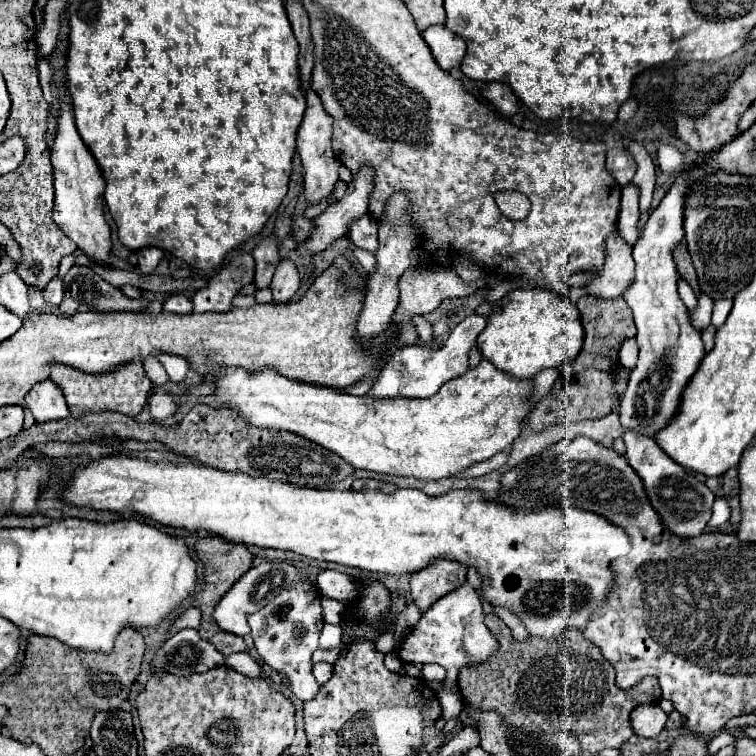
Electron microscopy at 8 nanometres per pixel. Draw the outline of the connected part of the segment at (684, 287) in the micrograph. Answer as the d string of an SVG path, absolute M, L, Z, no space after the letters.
M679 280L679 296L681 296L681 300L687 304L689 310L695 310L695 308L697 308L697 296L693 294L691 286L689 286L685 280Z

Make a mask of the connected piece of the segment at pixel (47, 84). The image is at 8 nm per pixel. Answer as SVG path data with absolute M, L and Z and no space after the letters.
M45 56L39 60L39 82L41 82L41 90L43 90L45 100L51 104L55 100L55 96L51 92L51 72L49 72L49 60Z

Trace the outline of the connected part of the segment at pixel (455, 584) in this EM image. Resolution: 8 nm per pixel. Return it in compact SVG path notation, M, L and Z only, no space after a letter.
M441 560L427 568L427 572L415 572L411 578L413 604L417 604L421 612L427 612L439 598L463 586L466 574L463 564L451 564L451 560Z

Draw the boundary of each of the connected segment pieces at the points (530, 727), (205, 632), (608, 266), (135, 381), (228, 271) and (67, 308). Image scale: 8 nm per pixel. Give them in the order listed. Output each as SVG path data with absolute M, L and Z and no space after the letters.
M495 614L485 616L491 632L495 632L501 648L495 654L495 658L473 664L471 668L463 668L459 672L459 692L463 700L479 708L483 712L497 712L503 716L503 722L511 728L533 732L533 734L557 734L557 732L573 732L581 740L581 748L585 752L601 752L605 748L621 748L623 742L631 736L631 722L629 714L641 706L641 704L653 704L661 698L659 682L653 676L647 676L631 690L619 690L615 686L615 670L613 666L603 658L599 648L591 644L579 630L567 628L563 636L555 642L547 640L535 640L533 636L527 638L527 642L517 642L511 636L511 630L505 626L501 618Z
M209 536L209 538L199 540L195 544L195 550L205 564L205 584L201 584L197 588L197 594L195 594L195 606L199 606L201 612L203 612L199 634L205 640L211 640L211 636L215 636L219 632L219 626L213 624L213 610L215 610L217 602L223 598L223 592L229 592L231 586L253 566L253 554L247 550L247 546L231 544L225 538L219 538L219 536Z
M619 228L611 232L605 240L605 264L597 272L597 278L589 278L585 290L595 298L617 298L623 294L623 288L631 284L633 276L633 256L629 254L631 246L621 236Z
M131 360L127 364L121 364L113 372L103 372L103 374L87 374L87 372L75 370L71 366L53 362L49 378L63 390L70 414L75 418L79 418L81 414L87 414L87 412L101 412L101 410L115 410L115 412L123 412L127 416L137 416L141 412L141 408L145 406L147 394L153 386L153 382L143 372L143 364L139 360Z
M237 254L217 276L211 278L209 286L193 296L193 312L229 312L233 308L235 294L249 282L253 282L253 256Z
M65 276L65 298L59 306L63 316L77 312L141 312L141 300L127 298L101 276Z

